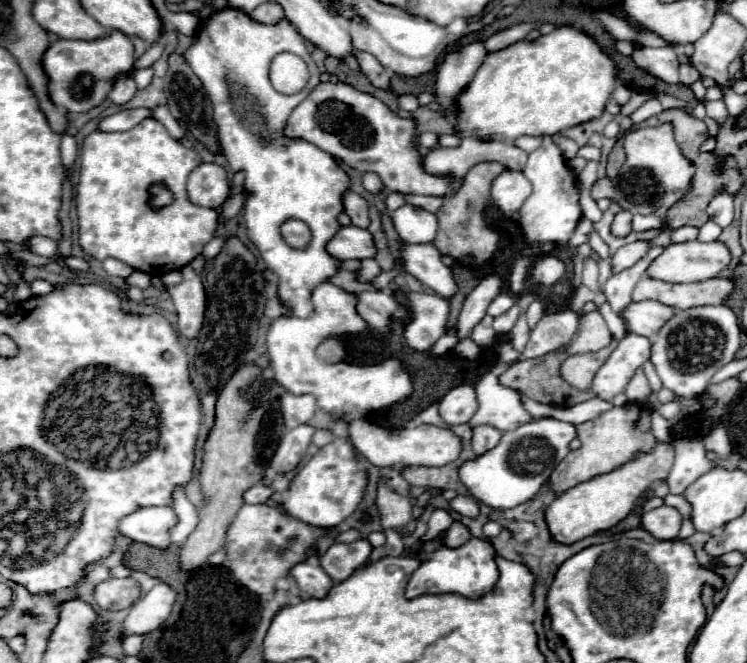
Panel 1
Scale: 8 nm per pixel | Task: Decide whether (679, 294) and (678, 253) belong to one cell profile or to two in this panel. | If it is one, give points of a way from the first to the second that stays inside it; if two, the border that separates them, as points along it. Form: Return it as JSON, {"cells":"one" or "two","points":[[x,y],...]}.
{"cells":"two","points":[[647,276],[652,277],[652,279],[655,280],[679,284],[706,281],[706,279],[713,279],[714,277],[718,276]]}

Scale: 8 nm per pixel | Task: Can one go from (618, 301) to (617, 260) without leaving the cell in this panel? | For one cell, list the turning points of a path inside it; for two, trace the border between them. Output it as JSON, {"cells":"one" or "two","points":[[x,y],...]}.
{"cells":"two","points":[[614,274],[635,265],[648,254],[648,251],[653,246]]}

